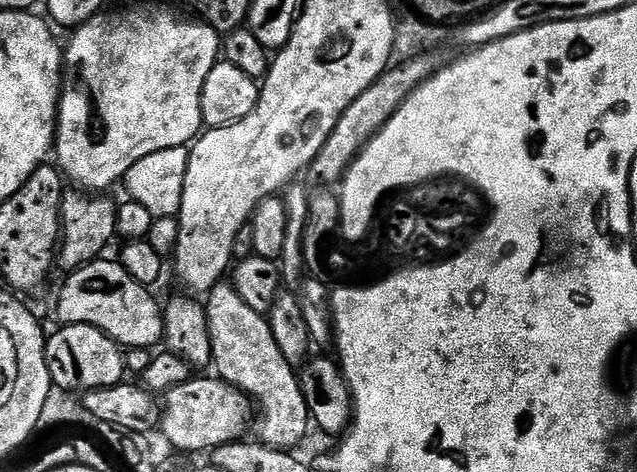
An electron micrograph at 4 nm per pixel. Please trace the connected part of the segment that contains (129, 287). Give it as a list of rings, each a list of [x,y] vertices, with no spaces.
[[[95,260],[78,267],[69,275],[58,294],[58,322],[75,326],[88,324],[100,328],[112,341],[123,348],[154,348],[163,341],[163,307],[153,298],[147,287],[141,286],[128,272],[121,261],[102,262]]]

